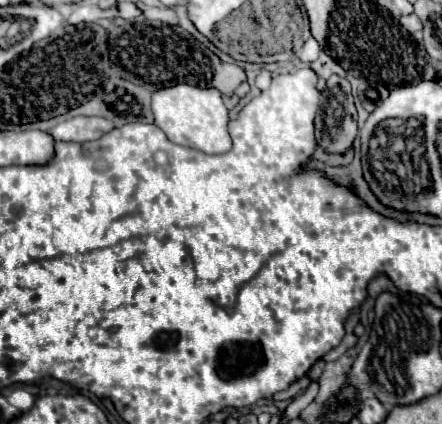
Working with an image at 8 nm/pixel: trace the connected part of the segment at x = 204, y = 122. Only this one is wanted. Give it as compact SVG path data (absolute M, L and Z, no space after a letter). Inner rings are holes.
M178 83L172 87L162 87L152 93L152 113L154 123L168 135L170 141L186 145L204 153L226 153L232 147L226 123L228 109L222 101L220 91L212 87L196 87L188 83Z

